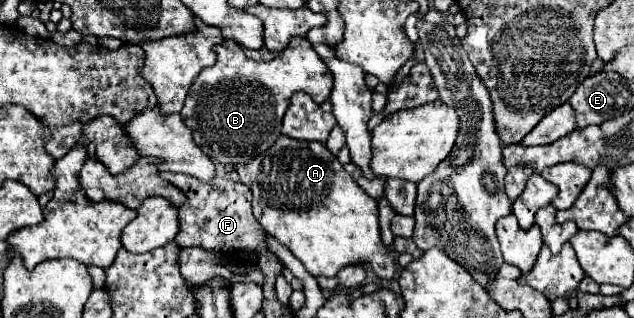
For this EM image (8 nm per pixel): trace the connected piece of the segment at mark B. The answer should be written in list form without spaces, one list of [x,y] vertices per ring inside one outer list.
[[[305,37],[291,39],[289,45],[275,59],[267,63],[257,63],[249,59],[243,53],[243,49],[233,41],[223,41],[221,45],[215,47],[215,53],[217,53],[215,65],[201,71],[201,75],[195,79],[193,87],[189,89],[181,117],[185,125],[193,131],[195,143],[205,151],[205,155],[209,155],[217,163],[239,165],[239,163],[245,163],[249,157],[253,157],[257,149],[265,149],[273,145],[281,135],[281,121],[295,93],[303,91],[319,105],[325,103],[331,95],[333,75],[329,75],[329,69],[325,67],[325,63],[313,51],[311,43]]]

